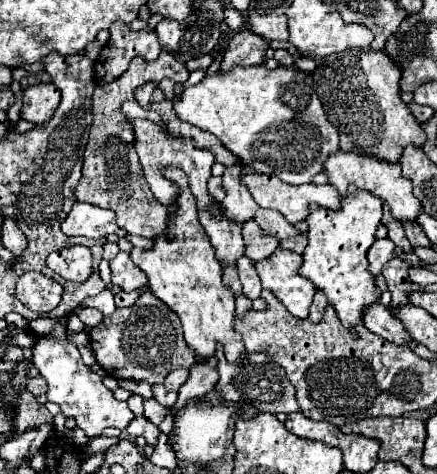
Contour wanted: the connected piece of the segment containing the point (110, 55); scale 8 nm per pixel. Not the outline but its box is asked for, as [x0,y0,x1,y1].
[94,22,162,84]

